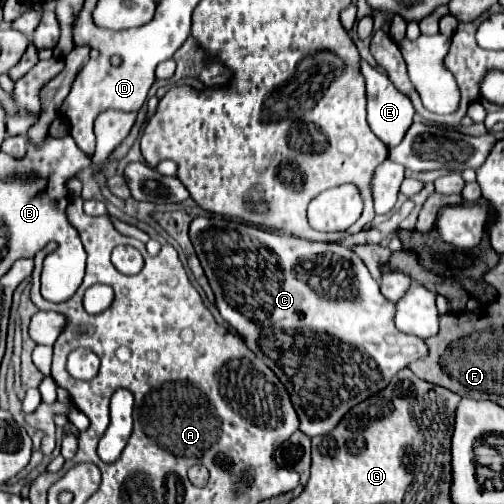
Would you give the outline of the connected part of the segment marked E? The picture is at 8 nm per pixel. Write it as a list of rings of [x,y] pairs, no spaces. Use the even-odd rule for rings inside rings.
[[[361,61],[361,71],[363,71],[363,77],[365,77],[365,83],[367,83],[367,119],[369,119],[369,127],[371,131],[391,149],[391,147],[397,147],[407,129],[411,127],[413,123],[413,115],[415,115],[415,109],[411,105],[411,101],[407,99],[407,95],[403,95],[401,91],[395,89],[395,85],[387,79],[385,73],[379,73],[375,71],[373,67],[369,67],[365,61]]]

